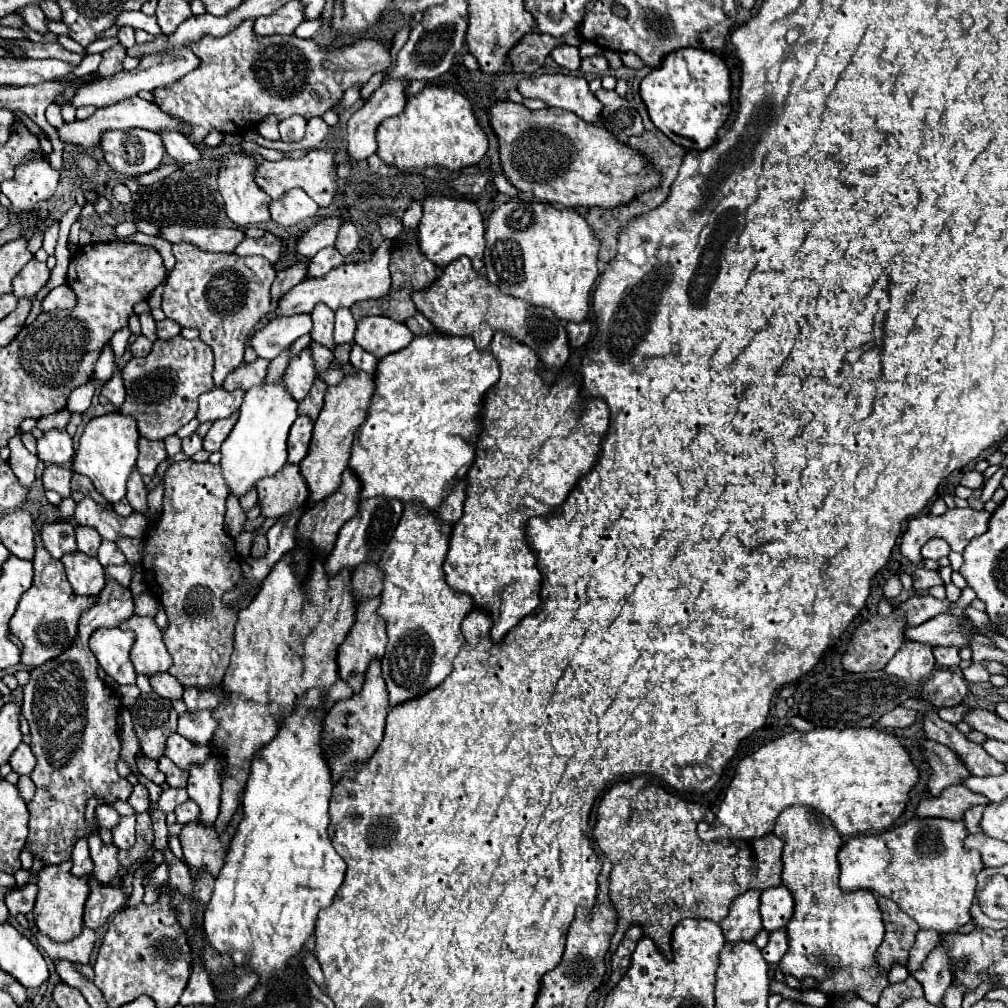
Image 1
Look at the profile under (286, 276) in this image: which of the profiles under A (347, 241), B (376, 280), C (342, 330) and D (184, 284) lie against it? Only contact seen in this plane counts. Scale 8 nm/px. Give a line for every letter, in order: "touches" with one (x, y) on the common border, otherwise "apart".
A: apart
B: touches (289, 289)
C: apart
D: touches (270, 288)

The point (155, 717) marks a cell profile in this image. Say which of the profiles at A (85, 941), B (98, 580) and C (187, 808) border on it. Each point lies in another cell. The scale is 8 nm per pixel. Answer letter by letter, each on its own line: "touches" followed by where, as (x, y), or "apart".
A: apart
B: apart
C: apart

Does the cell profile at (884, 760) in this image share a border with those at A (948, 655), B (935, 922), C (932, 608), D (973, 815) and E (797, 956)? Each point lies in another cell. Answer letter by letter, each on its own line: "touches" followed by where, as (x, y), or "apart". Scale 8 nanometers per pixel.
A: apart
B: touches (868, 832)
C: apart
D: apart
E: touches (813, 810)

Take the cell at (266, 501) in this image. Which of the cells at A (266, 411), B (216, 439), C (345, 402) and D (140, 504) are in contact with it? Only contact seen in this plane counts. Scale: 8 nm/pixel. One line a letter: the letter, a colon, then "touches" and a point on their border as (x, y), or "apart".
A: touches (270, 475)
B: apart
C: touches (306, 482)
D: apart

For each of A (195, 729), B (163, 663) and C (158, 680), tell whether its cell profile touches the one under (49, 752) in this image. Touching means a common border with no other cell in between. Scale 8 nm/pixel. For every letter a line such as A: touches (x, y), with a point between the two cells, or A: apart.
A: apart
B: touches (125, 618)
C: apart

